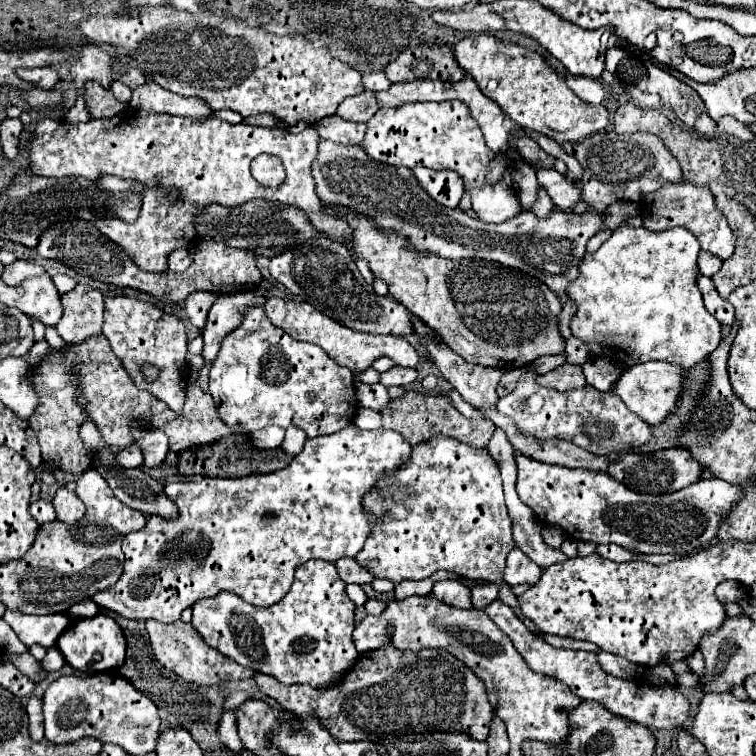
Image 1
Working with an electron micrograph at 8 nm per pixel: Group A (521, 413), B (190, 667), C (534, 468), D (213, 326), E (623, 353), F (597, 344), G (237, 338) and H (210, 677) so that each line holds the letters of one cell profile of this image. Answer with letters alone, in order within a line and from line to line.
A
B H
C
D
E F
G

